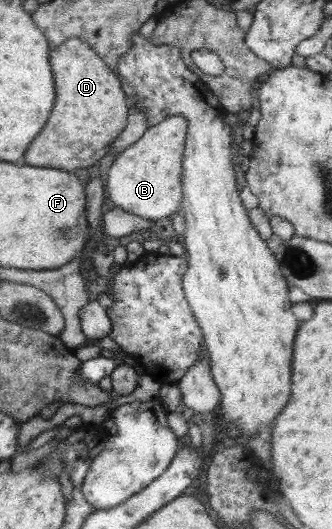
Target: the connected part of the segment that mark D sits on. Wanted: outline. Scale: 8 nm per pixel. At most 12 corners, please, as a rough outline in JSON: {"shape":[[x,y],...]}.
{"shape":[[79,38],[50,50],[55,105],[25,153],[76,171],[109,153],[129,107]]}

